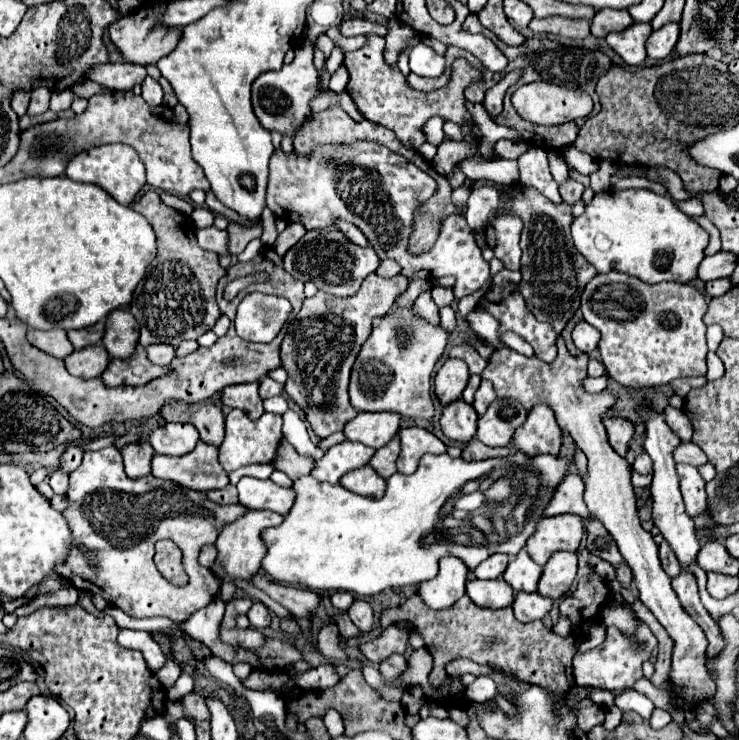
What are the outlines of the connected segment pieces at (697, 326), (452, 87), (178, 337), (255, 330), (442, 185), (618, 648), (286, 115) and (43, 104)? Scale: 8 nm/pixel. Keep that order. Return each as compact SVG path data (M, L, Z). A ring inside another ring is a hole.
M608 272L596 274L582 292L582 312L584 320L598 328L602 334L598 342L600 358L616 382L632 388L648 388L668 384L676 378L688 376L706 376L706 324L702 316L706 312L706 300L690 284L678 282L660 282L660 284L644 284L642 280L622 274L622 272Z
M366 36L366 38L368 38L366 46L362 46L360 50L348 52L344 58L344 66L350 72L350 82L348 82L346 90L366 120L390 128L406 148L414 148L414 150L426 142L422 126L432 116L442 116L456 124L474 122L474 118L470 116L470 112L466 108L464 88L468 84L480 81L482 74L479 70L474 69L472 64L468 64L468 60L464 60L464 58L454 60L450 82L444 88L438 88L432 92L416 92L414 88L408 88L406 76L396 66L388 66L384 62L384 56L382 56L384 38L382 36Z
M156 190L144 192L130 208L152 224L158 240L158 256L150 262L148 272L130 302L130 312L140 324L140 344L150 346L162 342L176 348L182 340L200 338L204 332L212 330L222 316L214 296L216 284L226 270L220 268L216 254L210 254L196 244L192 218L164 206Z
M252 292L238 306L234 320L236 334L250 342L272 342L286 324L290 312L292 306L288 300Z
M434 170L430 174L436 180L438 188L434 196L423 202L415 214L414 230L408 243L409 252L412 254L423 254L432 248L439 234L442 216L458 214L458 210L450 200L452 188L446 176L440 176Z
M640 620L636 624L634 636L626 636L616 626L608 626L606 640L600 646L596 646L588 652L578 652L574 656L574 682L576 682L576 686L592 686L592 688L602 688L602 690L610 690L614 694L620 694L620 692L632 688L640 678L644 678L642 664L646 660L650 660L650 654L656 646L658 646L656 636ZM636 640L644 642L644 648L640 652L636 650L636 644L634 644Z
M306 40L300 48L296 48L296 56L290 64L284 64L278 72L264 72L252 84L252 106L254 114L258 116L260 124L270 130L278 132L282 138L294 138L308 120L312 120L310 102L320 94L320 76L314 66L314 44ZM260 92L268 96L268 100L260 100Z
M38 88L36 92L32 92L32 100L28 106L28 116L36 116L36 114L44 114L48 110L50 104L50 90L48 88Z

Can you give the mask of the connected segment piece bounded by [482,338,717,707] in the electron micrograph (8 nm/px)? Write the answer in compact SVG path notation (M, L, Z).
M562 338L558 340L558 356L554 364L552 362L546 364L536 358L526 358L510 348L502 348L492 354L486 370L482 372L482 378L494 384L498 398L520 400L520 404L526 410L534 408L536 404L550 406L556 414L556 422L560 424L560 428L566 430L574 438L578 448L586 454L588 458L588 474L584 478L586 506L592 518L600 520L604 528L610 532L610 536L616 540L620 554L632 568L634 586L640 590L640 600L658 618L658 622L666 628L666 632L674 640L670 682L676 692L676 701L680 705L688 704L695 707L700 702L712 698L717 691L715 682L710 680L706 670L708 640L702 628L680 606L680 600L670 586L670 576L664 572L660 564L658 546L652 540L652 534L640 526L640 518L636 512L636 496L630 484L630 466L622 456L618 456L612 450L602 424L602 414L614 404L614 398L606 392L588 394L580 384L582 378L586 378L588 358L590 356L570 356Z

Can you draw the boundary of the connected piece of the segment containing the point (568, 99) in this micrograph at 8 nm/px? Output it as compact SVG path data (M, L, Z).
M538 80L538 82L530 82L520 86L514 94L512 94L512 106L516 112L525 120L535 124L546 124L546 126L554 126L554 124L564 124L576 118L586 118L592 110L592 98L584 92L578 90L566 90L560 88L556 84Z

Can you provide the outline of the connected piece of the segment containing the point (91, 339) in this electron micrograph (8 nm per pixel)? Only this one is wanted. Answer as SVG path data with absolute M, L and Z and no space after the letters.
M100 320L94 326L88 326L88 328L82 328L82 330L70 330L68 338L70 338L72 346L80 350L80 348L86 348L86 346L98 344L102 340L102 334L104 334L104 322Z

